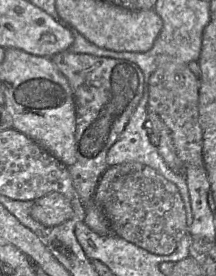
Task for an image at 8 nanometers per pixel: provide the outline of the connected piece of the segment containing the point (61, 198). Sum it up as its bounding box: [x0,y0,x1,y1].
[31,192,73,228]

